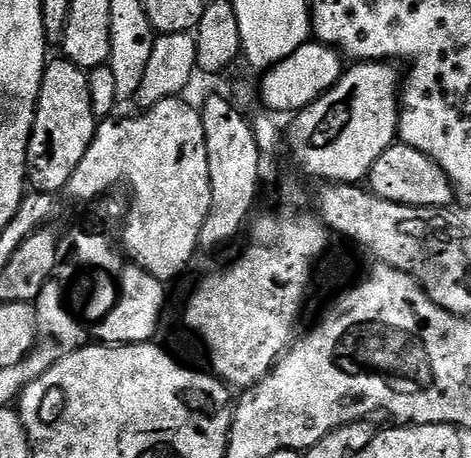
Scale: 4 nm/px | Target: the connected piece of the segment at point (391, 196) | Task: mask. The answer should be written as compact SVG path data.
M401 142L391 144L388 150L384 150L384 154L380 154L380 158L376 158L368 177L368 188L382 200L409 208L442 210L446 203L454 200L454 188L442 168L424 154L420 154L420 150Z

